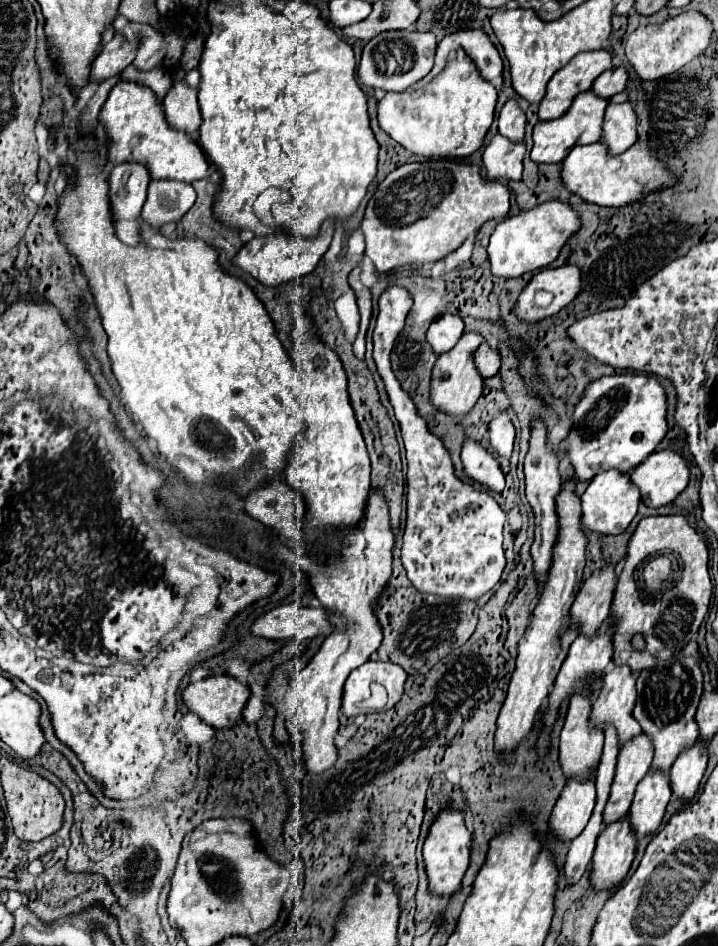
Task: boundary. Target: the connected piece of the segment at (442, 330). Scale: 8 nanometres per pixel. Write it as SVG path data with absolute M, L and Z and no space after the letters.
M443 314L427 330L427 342L433 346L435 354L449 352L463 336L463 320L453 314Z

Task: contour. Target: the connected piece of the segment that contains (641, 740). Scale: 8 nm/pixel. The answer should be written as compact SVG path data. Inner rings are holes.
M639 734L639 738L631 738L631 742L625 742L619 750L617 760L617 772L611 786L611 798L603 810L603 824L621 820L633 800L635 786L639 778L643 778L651 766L653 750L651 750L651 738L647 734Z

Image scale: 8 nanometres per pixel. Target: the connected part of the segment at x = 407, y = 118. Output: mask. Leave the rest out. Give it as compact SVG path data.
M445 36L437 48L435 66L427 78L419 80L405 92L387 92L377 106L377 120L397 144L419 156L467 158L481 148L483 138L493 122L497 90L487 82L465 50Z

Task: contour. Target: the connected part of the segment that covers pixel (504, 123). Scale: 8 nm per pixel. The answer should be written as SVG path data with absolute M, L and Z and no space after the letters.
M507 100L505 106L501 108L501 112L499 112L499 132L513 142L523 140L525 114L521 112L521 108L517 106L515 100Z

